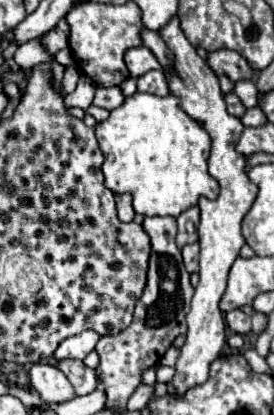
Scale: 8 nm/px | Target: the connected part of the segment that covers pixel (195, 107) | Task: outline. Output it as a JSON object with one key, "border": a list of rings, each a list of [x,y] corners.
{"border":[[[172,17],[158,35],[164,39],[172,53],[170,69],[166,71],[166,81],[170,87],[170,93],[180,99],[180,107],[196,121],[204,125],[212,139],[212,151],[208,159],[208,173],[220,183],[220,195],[218,199],[210,201],[206,197],[200,199],[200,225],[198,225],[198,237],[200,237],[200,283],[196,285],[196,293],[190,303],[190,311],[186,315],[188,333],[186,343],[182,347],[182,353],[176,363],[176,375],[172,383],[176,385],[176,393],[182,395],[186,389],[194,385],[202,385],[208,379],[208,369],[214,359],[220,357],[220,351],[226,343],[226,323],[224,315],[218,309],[220,297],[226,289],[226,279],[232,263],[236,261],[240,247],[244,245],[244,237],[240,235],[240,225],[244,215],[250,211],[258,187],[250,183],[248,175],[244,173],[246,157],[236,153],[236,143],[242,135],[244,125],[238,117],[230,115],[226,111],[226,103],[220,91],[218,75],[210,69],[210,65],[196,53],[196,49],[190,45],[186,35],[180,29],[180,19]]]}

